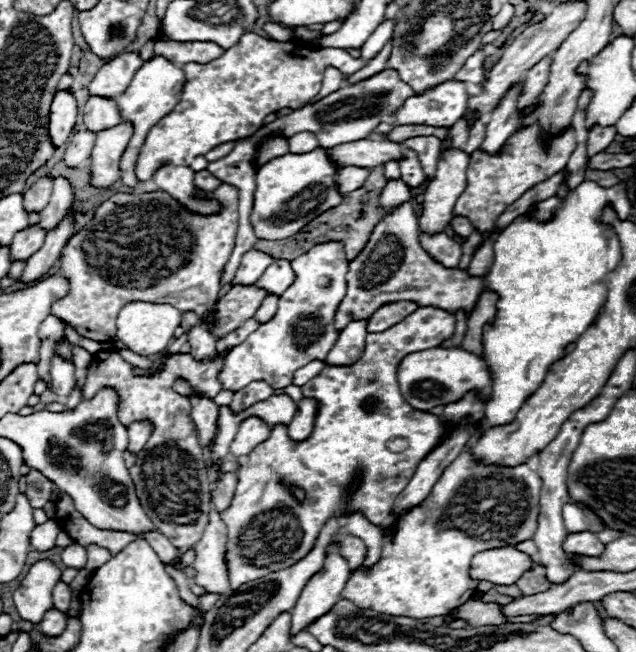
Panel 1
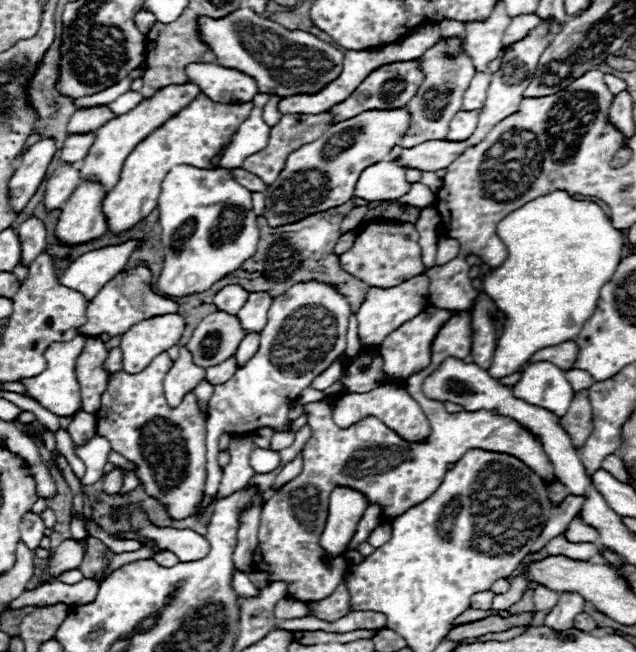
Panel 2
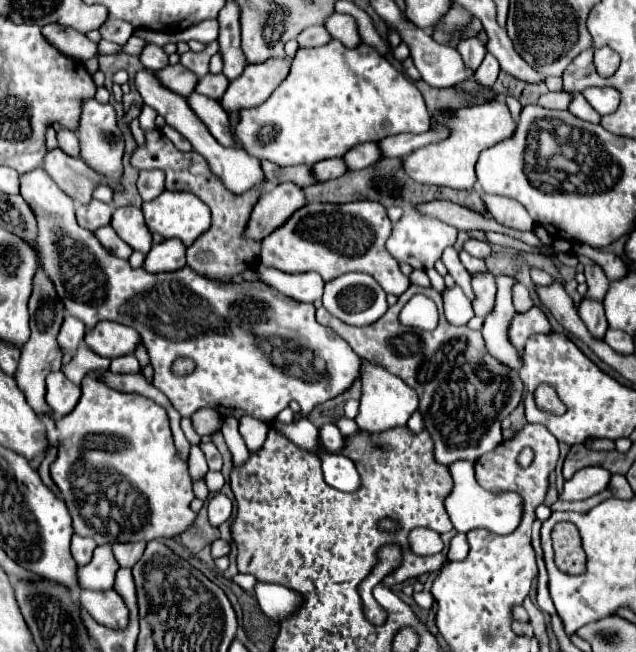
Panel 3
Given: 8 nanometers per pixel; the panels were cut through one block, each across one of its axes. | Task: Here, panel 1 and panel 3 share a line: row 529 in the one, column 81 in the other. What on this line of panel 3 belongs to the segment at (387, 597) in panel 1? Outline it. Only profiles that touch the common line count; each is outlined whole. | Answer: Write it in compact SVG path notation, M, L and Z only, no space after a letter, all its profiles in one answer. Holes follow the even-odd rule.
M86 376L82 382L80 402L76 404L76 408L68 416L64 416L56 422L56 428L58 428L58 436L60 436L58 438L60 448L58 448L58 458L50 466L50 476L52 476L54 484L60 488L60 494L62 494L64 502L68 506L68 512L72 516L72 528L76 534L90 536L90 538L94 538L94 542L98 546L102 546L102 544L116 544L116 542L140 542L140 540L150 542L156 538L176 538L182 532L186 532L188 528L192 528L192 524L196 520L196 512L192 512L192 508L190 508L190 502L194 500L194 492L192 492L192 478L188 474L188 464L182 460L182 456L178 454L178 450L174 446L166 410L162 406L158 406L154 400L140 396L140 394L126 394L126 392L112 390L106 384Z

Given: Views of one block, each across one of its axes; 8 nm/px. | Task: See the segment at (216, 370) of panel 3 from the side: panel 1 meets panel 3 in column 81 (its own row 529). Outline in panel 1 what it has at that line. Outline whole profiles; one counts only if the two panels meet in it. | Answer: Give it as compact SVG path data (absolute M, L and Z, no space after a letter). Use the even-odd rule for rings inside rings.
M408 300L392 302L392 304L378 308L368 318L368 332L380 332L380 334L366 336L366 348L364 348L364 354L360 356L360 360L354 362L354 366L326 364L318 376L314 376L310 382L306 382L302 386L304 396L312 396L320 402L318 416L314 422L314 432L310 438L306 438L302 442L294 442L288 436L288 426L276 424L276 426L272 426L270 438L264 440L262 444L258 444L258 448L254 448L248 454L250 462L238 470L238 486L236 486L232 504L230 504L230 508L226 508L220 514L220 520L228 528L228 540L230 540L230 544L226 544L226 566L228 566L228 576L230 576L232 588L238 588L238 586L246 584L248 580L262 578L270 572L284 570L284 568L292 566L294 562L298 562L300 558L304 558L310 552L310 548L314 546L314 540L316 540L320 528L324 526L324 522L332 514L338 514L342 510L342 506L344 506L342 498L346 494L346 484L350 482L356 468L364 470L364 482L362 482L360 490L354 494L350 508L352 508L352 512L362 510L372 524L384 524L394 498L406 488L406 484L410 482L412 474L416 472L416 466L420 464L420 460L426 458L426 454L440 442L440 438L444 434L442 420L434 414L414 410L402 398L400 388L398 388L398 380L396 380L396 368L406 354L410 354L414 350L440 346L444 340L452 338L456 318L450 316L446 310L418 308L418 312L414 312L416 308L418 308L418 304L408 302ZM372 396L378 398L378 406L372 412L362 412L362 400L368 400ZM348 436L350 436L350 440L348 440ZM392 442L402 442L402 446L394 448ZM280 478L304 488L306 502L298 504L290 496L290 492L286 488L282 488Z

